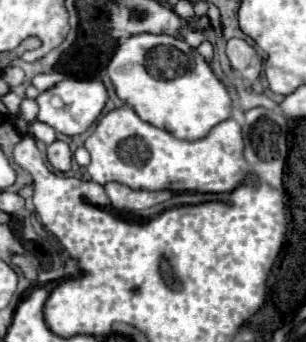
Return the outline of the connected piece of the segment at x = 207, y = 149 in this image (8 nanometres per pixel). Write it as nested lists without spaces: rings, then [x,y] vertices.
[[[124,106],[98,122],[96,130],[86,138],[84,148],[90,152],[86,170],[96,184],[120,182],[148,192],[232,192],[250,170],[244,160],[242,130],[232,118],[214,126],[206,138],[188,142],[144,122],[132,108]]]

